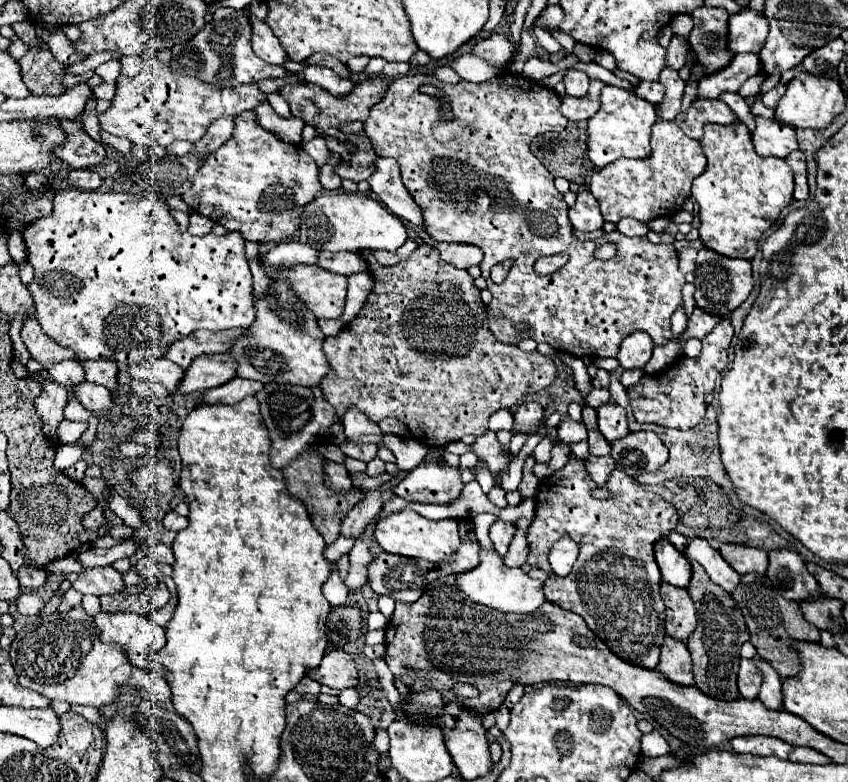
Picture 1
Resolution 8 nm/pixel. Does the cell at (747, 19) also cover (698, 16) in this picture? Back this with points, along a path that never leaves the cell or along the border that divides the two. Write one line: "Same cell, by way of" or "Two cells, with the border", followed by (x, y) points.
Two cells, with the border (731, 16), (728, 20), (727, 47), (728, 50), (732, 52), (732, 54), (735, 57)

